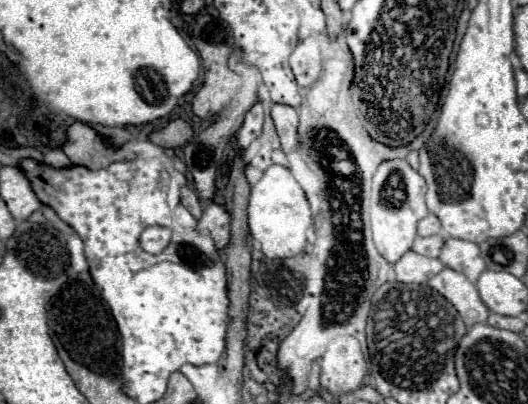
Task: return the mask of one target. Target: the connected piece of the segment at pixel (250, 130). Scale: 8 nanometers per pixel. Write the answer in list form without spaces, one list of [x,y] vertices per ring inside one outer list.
[[[258,102],[244,118],[244,124],[242,128],[238,130],[238,136],[236,136],[236,144],[240,148],[240,152],[244,152],[252,140],[256,140],[262,132],[262,122],[264,122],[264,110],[262,110],[262,104]]]

